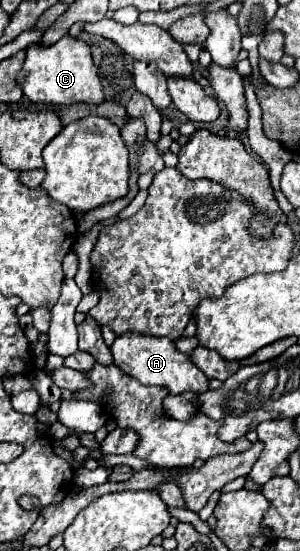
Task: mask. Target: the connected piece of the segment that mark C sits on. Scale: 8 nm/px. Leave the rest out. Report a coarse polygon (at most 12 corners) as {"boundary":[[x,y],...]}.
{"boundary":[[30,44],[16,82],[34,104],[102,104],[88,44]]}

